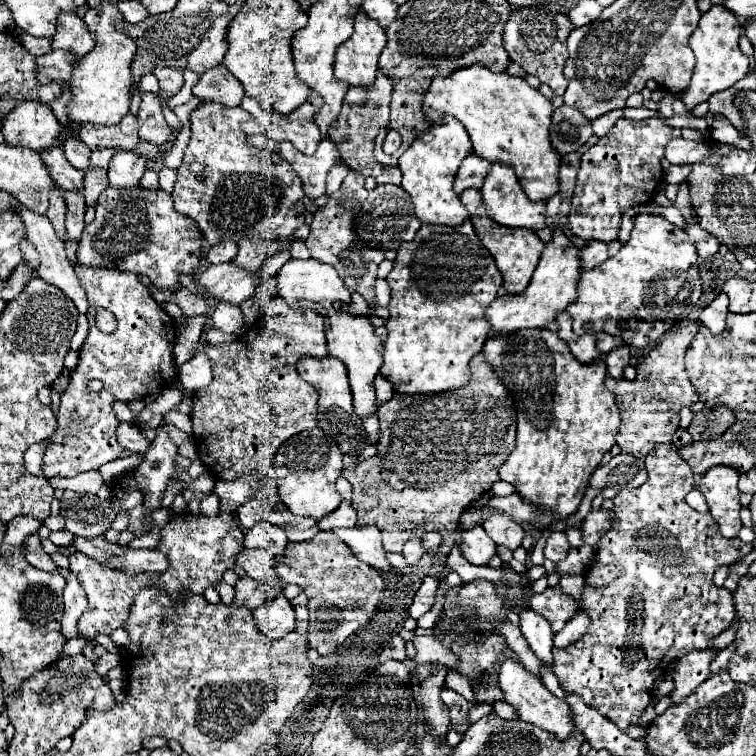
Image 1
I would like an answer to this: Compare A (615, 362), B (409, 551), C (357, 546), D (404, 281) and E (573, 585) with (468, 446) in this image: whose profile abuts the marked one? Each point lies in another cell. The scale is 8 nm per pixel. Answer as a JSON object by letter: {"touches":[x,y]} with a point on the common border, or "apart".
{"A":"apart","B":{"touches":[408,539]},"C":{"touches":[380,534]},"D":{"touches":[444,391]},"E":"apart"}

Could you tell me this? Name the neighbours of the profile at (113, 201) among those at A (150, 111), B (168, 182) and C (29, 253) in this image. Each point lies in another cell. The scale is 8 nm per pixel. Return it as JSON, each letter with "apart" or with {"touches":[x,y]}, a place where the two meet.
{"A":"apart","B":{"touches":[165,191]},"C":"apart"}

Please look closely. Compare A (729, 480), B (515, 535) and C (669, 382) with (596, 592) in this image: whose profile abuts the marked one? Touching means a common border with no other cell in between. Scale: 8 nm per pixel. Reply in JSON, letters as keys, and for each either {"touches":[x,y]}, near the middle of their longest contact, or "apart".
{"A":{"touches":[719,528]},"B":"apart","C":{"touches":[655,446]}}

